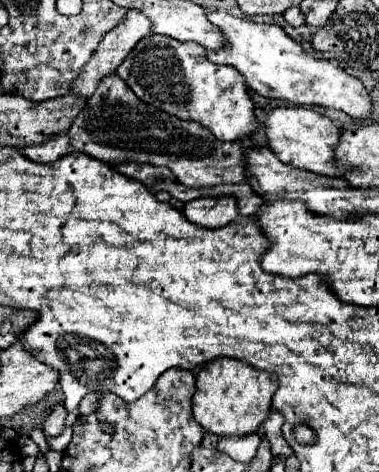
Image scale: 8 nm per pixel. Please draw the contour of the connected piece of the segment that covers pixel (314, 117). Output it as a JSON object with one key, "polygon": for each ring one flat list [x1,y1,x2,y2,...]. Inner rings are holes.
{"polygon":[[274,108,266,120,268,146,284,164,330,178,340,178,350,170,350,166,338,166,334,162,334,148,340,140,340,132,342,130,330,118,310,108]]}

